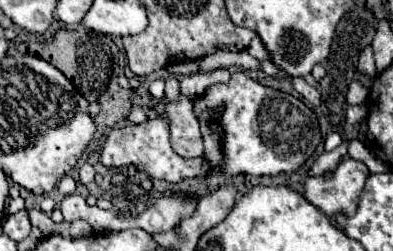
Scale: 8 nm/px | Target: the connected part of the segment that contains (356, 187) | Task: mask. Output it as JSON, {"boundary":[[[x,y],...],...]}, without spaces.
{"boundary":[[[345,157],[329,175],[309,177],[303,195],[327,217],[335,213],[351,217],[351,213],[357,209],[357,201],[363,193],[367,177],[369,169],[365,163]]]}

